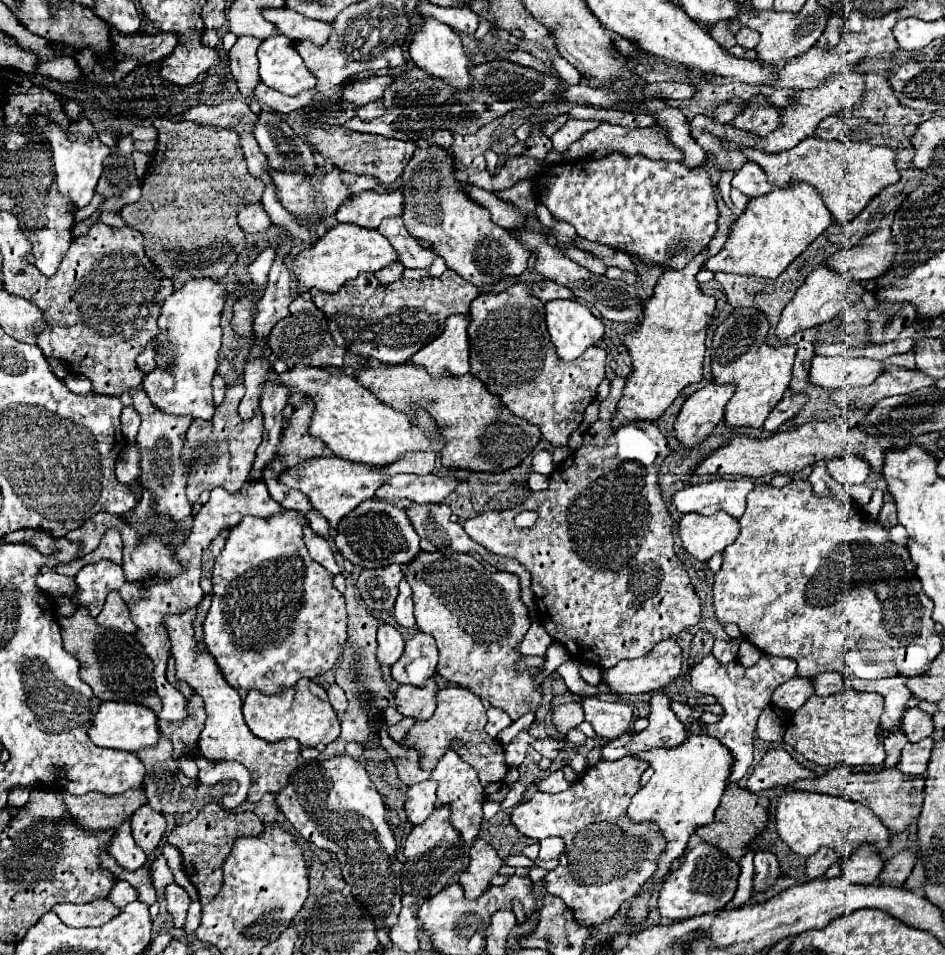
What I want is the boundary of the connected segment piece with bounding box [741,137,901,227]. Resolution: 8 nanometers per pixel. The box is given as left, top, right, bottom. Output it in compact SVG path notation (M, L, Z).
M817 137L803 139L795 149L779 155L765 155L757 149L741 149L749 161L761 165L761 169L771 179L775 187L789 187L793 183L809 183L815 187L833 215L833 221L847 227L865 205L879 195L885 187L899 181L899 171L895 167L895 151L889 147L875 147L869 143L841 143L825 141Z

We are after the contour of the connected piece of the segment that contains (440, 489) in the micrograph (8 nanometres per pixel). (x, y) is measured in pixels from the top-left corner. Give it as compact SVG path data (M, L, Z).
M435 473L429 475L395 475L383 487L375 491L377 499L395 501L395 499L409 499L415 503L441 503L453 489L457 481L453 477L441 479Z

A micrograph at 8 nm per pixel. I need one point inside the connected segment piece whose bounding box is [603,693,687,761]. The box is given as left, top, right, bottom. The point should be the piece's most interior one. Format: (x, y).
(665, 730)

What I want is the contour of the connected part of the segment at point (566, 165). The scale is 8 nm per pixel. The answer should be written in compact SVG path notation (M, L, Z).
M609 153L601 159L581 159L575 163L561 161L557 165L545 163L535 179L535 197L547 205L555 219L571 223L579 237L619 249L647 267L659 265L663 269L683 269L699 251L705 251L717 231L719 219L713 181L705 167L689 169L683 163L651 161L643 155L627 157Z

